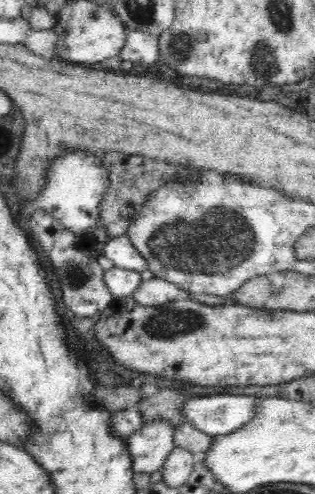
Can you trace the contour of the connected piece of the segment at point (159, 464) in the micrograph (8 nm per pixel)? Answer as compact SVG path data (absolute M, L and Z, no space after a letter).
M155 419L145 422L139 431L126 438L134 473L152 474L162 469L175 448L174 427L164 419Z

